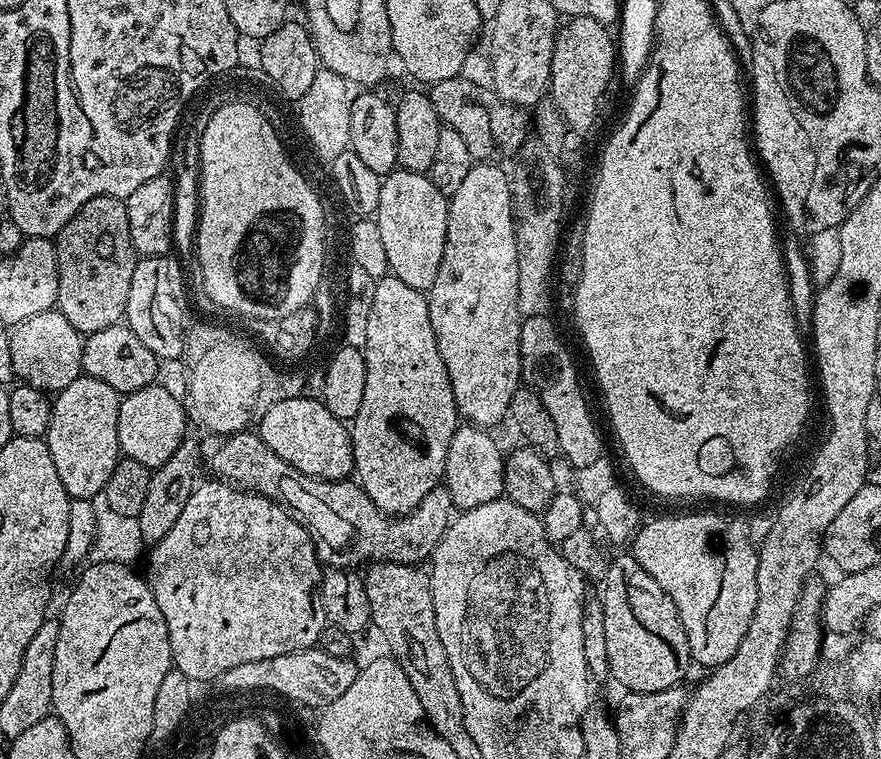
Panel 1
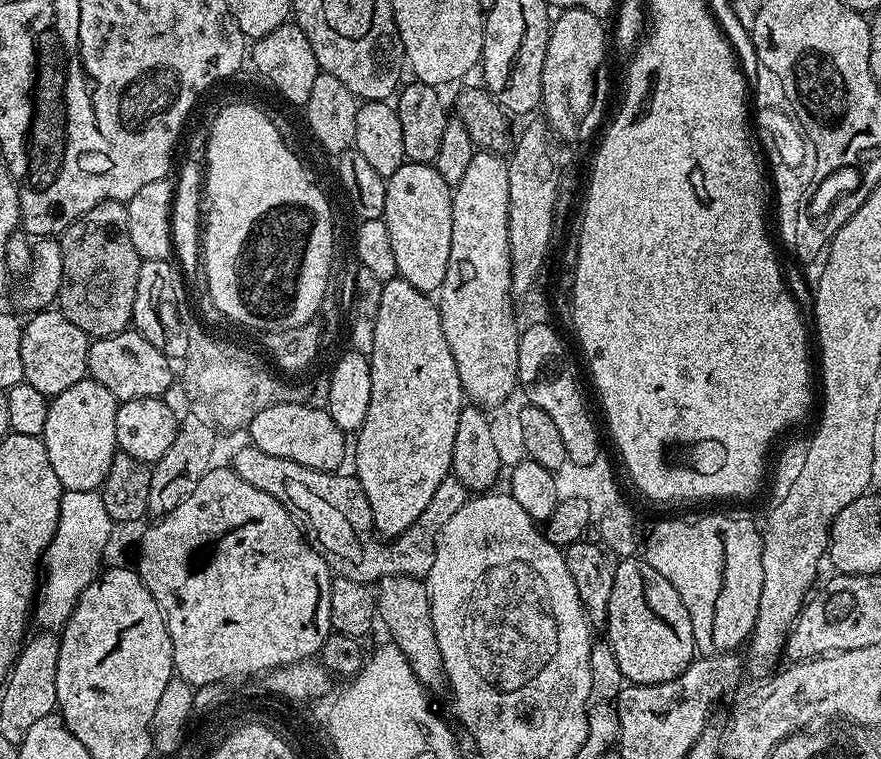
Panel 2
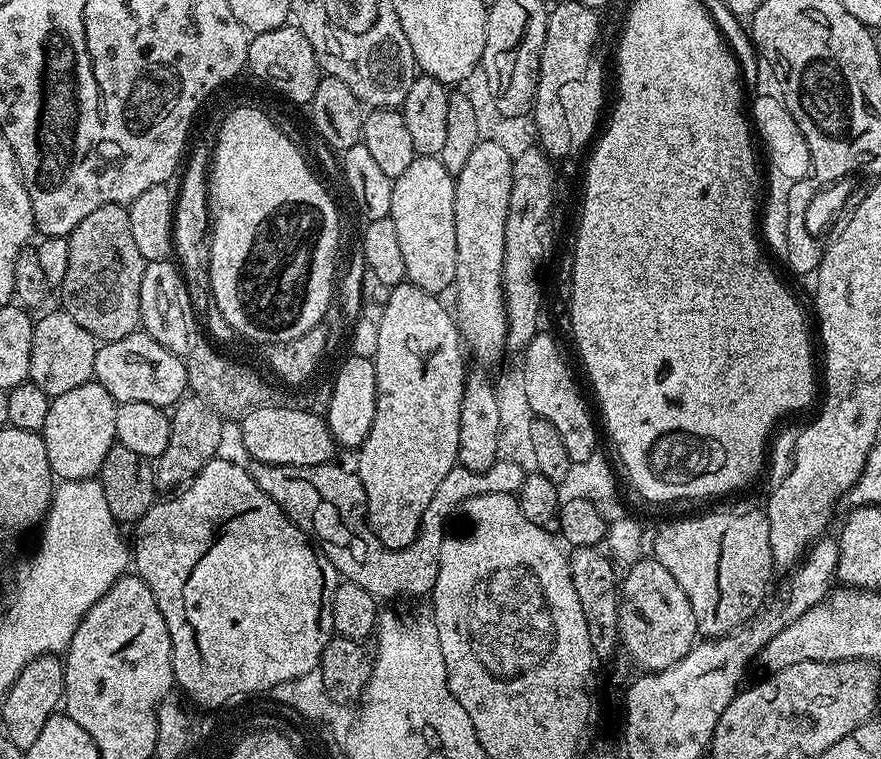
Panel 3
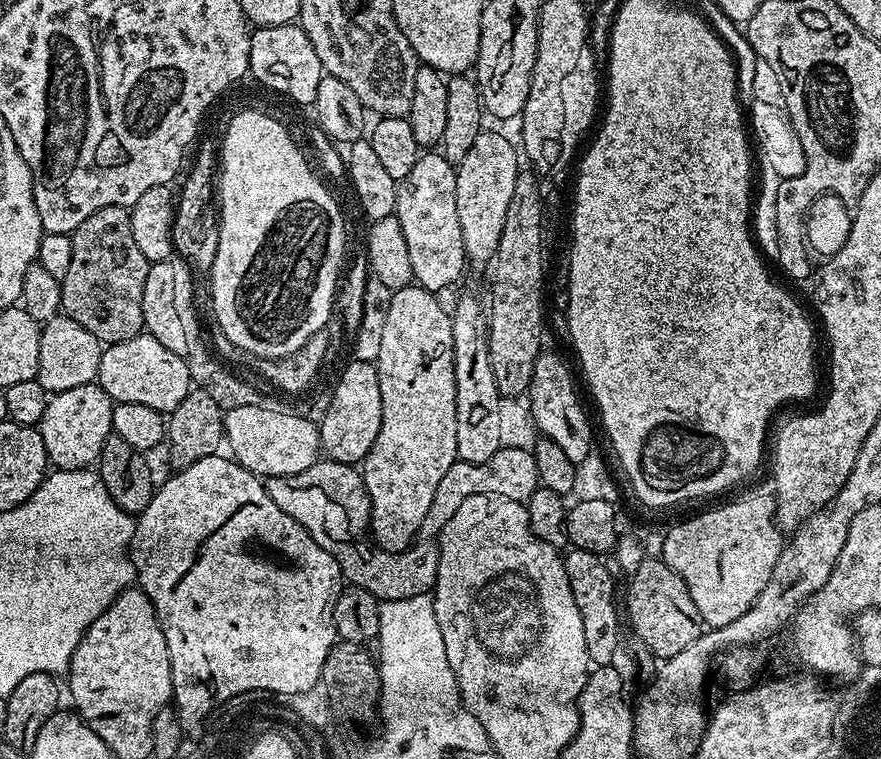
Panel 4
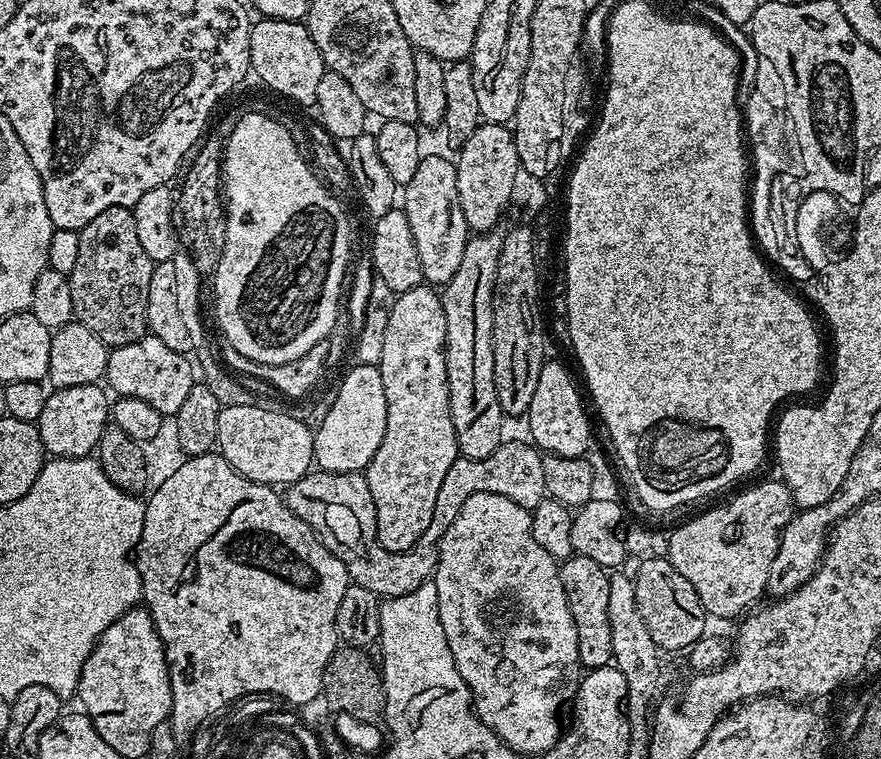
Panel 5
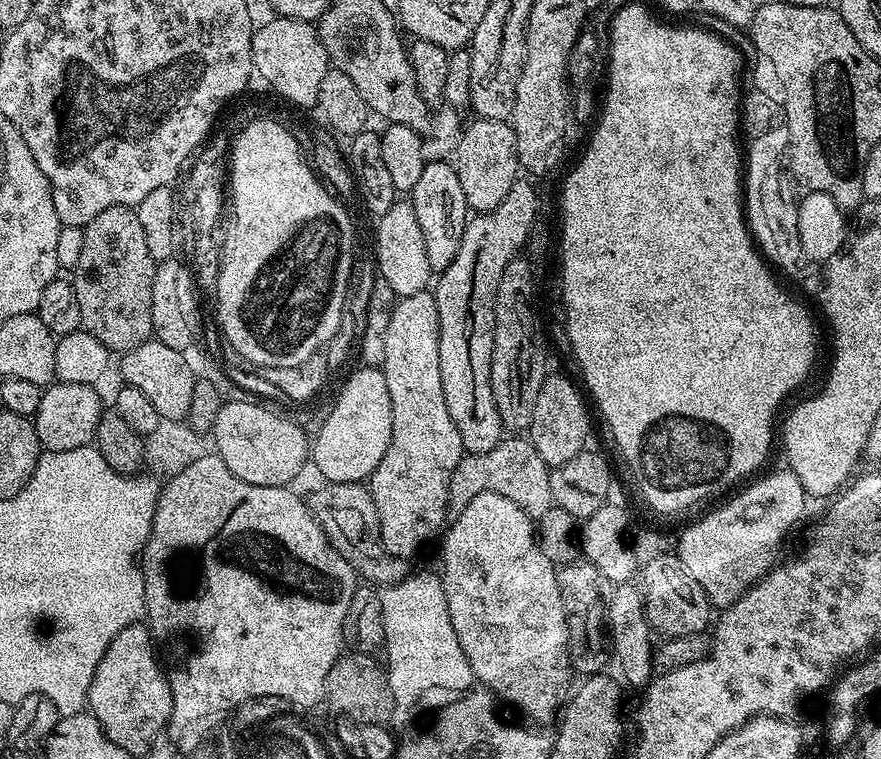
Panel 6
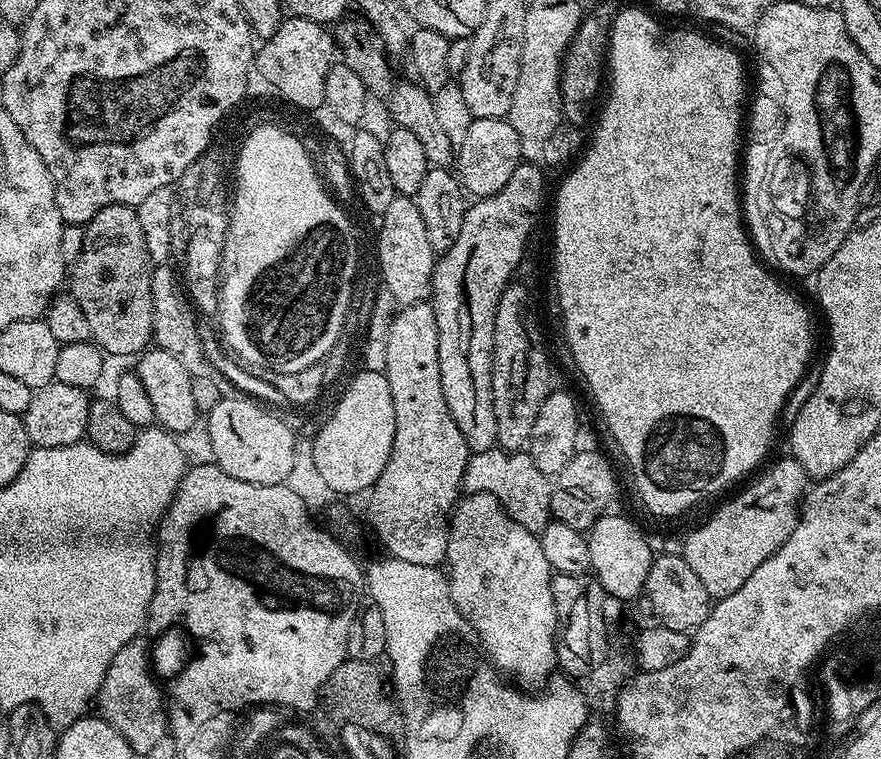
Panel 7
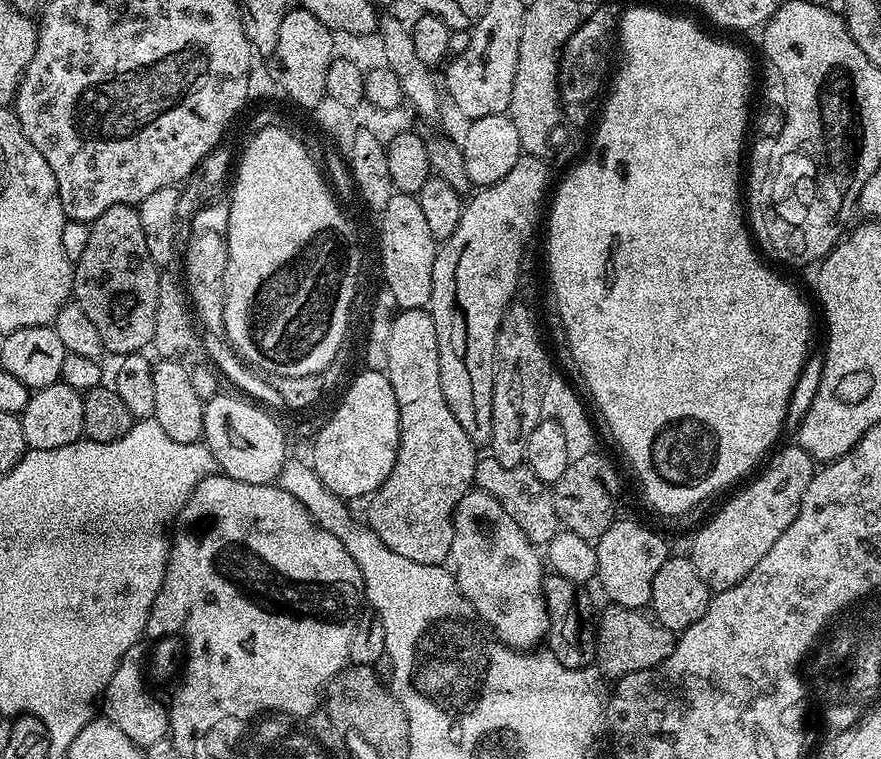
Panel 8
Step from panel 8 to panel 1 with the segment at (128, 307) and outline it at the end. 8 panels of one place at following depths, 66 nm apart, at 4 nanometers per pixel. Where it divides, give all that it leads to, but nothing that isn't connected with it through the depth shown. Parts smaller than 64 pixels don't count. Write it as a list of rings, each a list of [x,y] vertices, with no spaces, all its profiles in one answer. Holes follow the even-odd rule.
[[[99,196],[98,198],[90,198],[90,202],[86,202],[86,206],[82,206],[78,210],[78,214],[74,214],[74,218],[70,218],[70,222],[66,222],[66,226],[62,226],[62,230],[54,237],[54,243],[57,254],[58,282],[55,307],[64,315],[66,322],[70,322],[70,326],[77,328],[81,334],[106,330],[110,326],[121,323],[121,321],[125,319],[124,311],[126,310],[126,302],[130,298],[130,282],[134,278],[134,270],[136,269],[136,261],[138,259],[134,246],[130,242],[130,222],[126,218],[124,200],[119,196]]]

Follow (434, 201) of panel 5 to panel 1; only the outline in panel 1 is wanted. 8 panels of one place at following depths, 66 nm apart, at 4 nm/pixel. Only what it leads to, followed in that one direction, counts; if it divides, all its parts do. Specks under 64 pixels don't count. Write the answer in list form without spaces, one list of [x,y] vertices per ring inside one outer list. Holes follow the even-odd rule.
[[[397,170],[380,182],[374,219],[386,249],[389,273],[422,293],[427,293],[434,286],[438,266],[442,266],[442,254],[446,250],[448,202],[449,197],[434,186],[431,175],[423,172]]]

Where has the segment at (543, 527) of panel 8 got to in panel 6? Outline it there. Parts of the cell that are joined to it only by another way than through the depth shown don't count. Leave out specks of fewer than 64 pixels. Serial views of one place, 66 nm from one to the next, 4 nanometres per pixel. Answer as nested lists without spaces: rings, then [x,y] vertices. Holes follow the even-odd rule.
[[[501,439],[494,450],[486,450],[486,454],[465,454],[454,466],[454,474],[450,474],[448,487],[448,511],[455,514],[461,512],[470,502],[470,498],[478,498],[480,492],[502,494],[502,498],[510,498],[514,506],[518,506],[530,517],[538,518],[553,507],[550,494],[550,469],[542,462],[542,454],[534,450],[531,439]]]

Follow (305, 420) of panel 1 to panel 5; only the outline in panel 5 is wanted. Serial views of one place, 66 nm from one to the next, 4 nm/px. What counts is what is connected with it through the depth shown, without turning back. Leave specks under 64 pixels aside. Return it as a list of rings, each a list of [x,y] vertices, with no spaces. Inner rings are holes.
[[[260,402],[224,406],[218,414],[216,448],[238,474],[259,484],[287,486],[308,475],[314,464],[313,434],[309,425],[288,412],[263,408]]]

